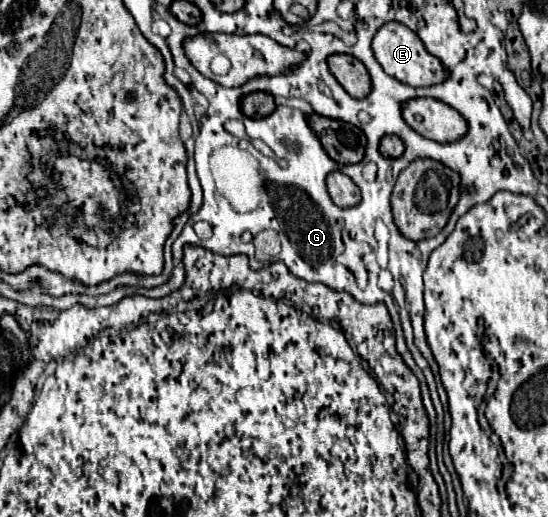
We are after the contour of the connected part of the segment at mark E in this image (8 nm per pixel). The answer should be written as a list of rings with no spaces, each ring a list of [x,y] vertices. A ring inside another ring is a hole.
[[[388,21],[376,31],[376,35],[372,39],[372,51],[376,55],[376,61],[382,65],[382,69],[390,77],[394,77],[406,85],[428,87],[428,85],[436,85],[436,83],[444,81],[448,77],[448,71],[444,69],[440,59],[430,55],[426,51],[424,43],[420,41],[420,37],[412,29],[408,29],[406,25],[398,23],[398,21]]]

